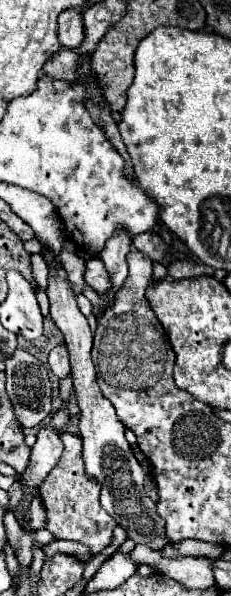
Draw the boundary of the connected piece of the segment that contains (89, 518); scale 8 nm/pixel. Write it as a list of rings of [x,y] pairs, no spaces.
[[[62,432],[60,440],[64,444],[64,452],[56,468],[42,482],[40,498],[44,502],[50,530],[58,540],[74,540],[90,546],[94,554],[100,554],[112,540],[112,530],[116,528],[114,518],[106,514],[106,510],[98,502],[98,486],[84,474],[82,468],[82,440],[70,432]]]

